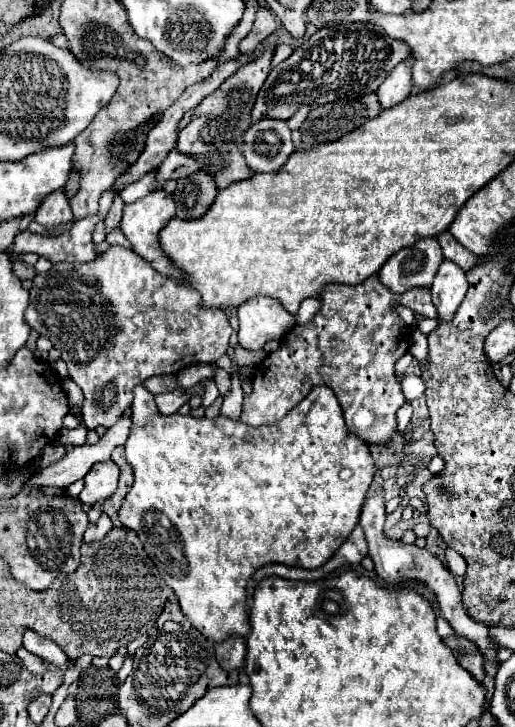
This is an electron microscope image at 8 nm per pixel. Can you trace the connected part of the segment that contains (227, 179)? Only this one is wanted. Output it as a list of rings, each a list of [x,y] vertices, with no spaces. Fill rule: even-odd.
[[[269,43],[261,51],[261,55],[257,55],[255,59],[247,61],[245,65],[241,65],[235,75],[231,75],[229,79],[225,79],[219,85],[217,91],[213,91],[211,95],[207,95],[195,107],[195,113],[193,113],[189,125],[179,131],[177,149],[181,153],[191,153],[195,157],[211,161],[209,171],[215,173],[219,189],[225,189],[227,185],[231,185],[235,181],[247,179],[253,173],[247,167],[245,159],[243,159],[243,131],[249,127],[251,109],[253,109],[253,103],[255,103],[255,97],[257,97],[259,89],[263,87],[263,83],[265,83],[265,79],[267,79],[267,75],[271,71],[273,53],[275,53],[275,45]],[[207,153],[217,153],[217,155],[207,155]]]

